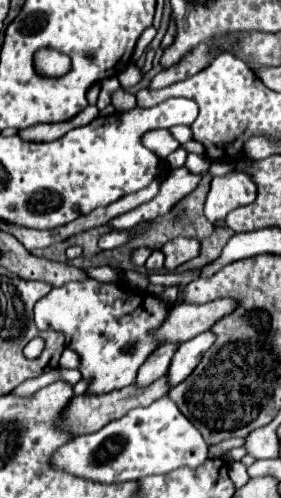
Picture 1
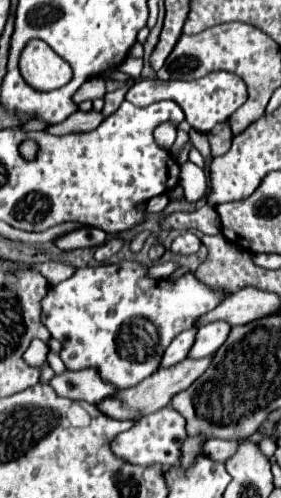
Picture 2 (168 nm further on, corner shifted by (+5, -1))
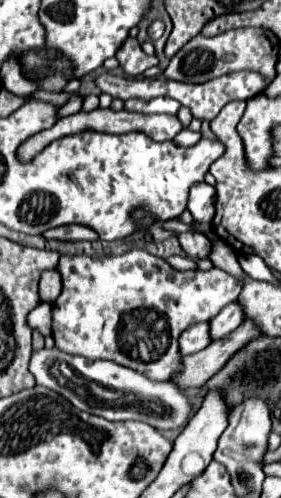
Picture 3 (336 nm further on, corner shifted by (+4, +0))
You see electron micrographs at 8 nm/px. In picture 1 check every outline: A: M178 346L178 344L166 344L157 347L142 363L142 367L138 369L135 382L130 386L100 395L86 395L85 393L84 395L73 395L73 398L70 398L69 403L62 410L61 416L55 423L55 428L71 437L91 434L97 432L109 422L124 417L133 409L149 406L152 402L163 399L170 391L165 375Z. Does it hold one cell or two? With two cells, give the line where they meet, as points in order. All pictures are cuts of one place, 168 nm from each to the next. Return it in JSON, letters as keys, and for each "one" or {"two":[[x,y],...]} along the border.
{"A":{"two":[[164,377],[159,377],[148,385],[141,387],[133,384]]}}

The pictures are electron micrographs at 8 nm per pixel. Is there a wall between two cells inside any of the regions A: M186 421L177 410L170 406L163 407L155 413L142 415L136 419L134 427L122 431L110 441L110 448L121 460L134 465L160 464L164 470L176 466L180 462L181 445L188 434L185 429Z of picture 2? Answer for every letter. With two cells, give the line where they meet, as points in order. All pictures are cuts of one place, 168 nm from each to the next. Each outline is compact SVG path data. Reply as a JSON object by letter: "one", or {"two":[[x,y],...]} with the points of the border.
{"A":"one"}

